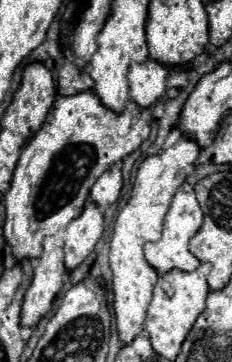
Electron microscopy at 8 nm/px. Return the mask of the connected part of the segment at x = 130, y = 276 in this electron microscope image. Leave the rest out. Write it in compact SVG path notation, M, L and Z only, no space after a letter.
M181 138L175 146L167 148L163 154L147 156L141 162L139 172L135 176L131 198L117 214L117 220L113 226L111 250L109 250L109 266L113 270L115 328L117 328L119 340L125 344L135 340L135 336L139 336L143 332L143 324L147 318L147 306L153 296L153 286L159 278L155 268L151 264L147 264L143 258L143 244L149 240L159 240L171 198L177 192L177 188L187 180L187 176L195 170L199 150L201 148L195 140Z

